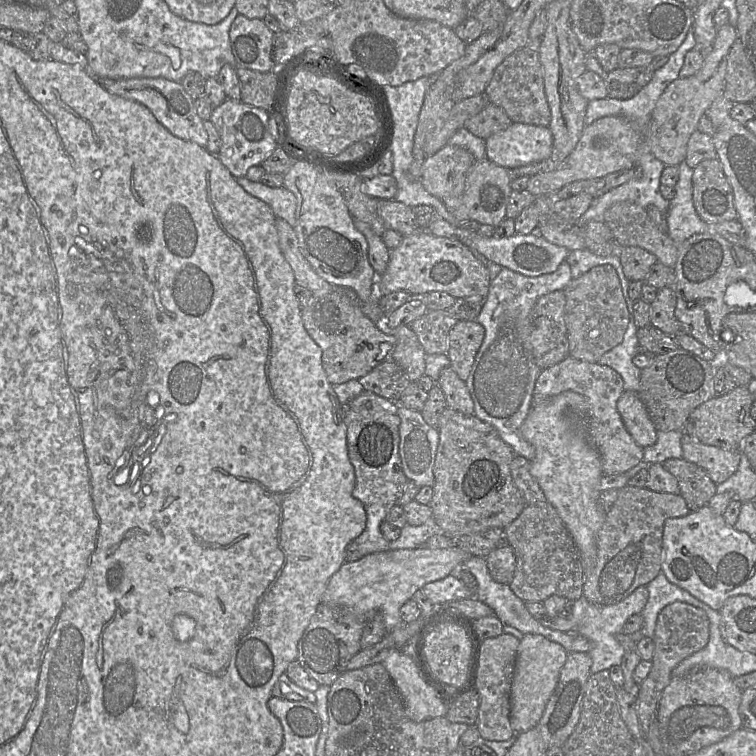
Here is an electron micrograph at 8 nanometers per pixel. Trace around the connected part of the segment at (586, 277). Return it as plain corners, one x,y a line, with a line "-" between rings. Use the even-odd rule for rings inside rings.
611,265
595,266
580,277
573,278
563,291
566,296
569,356
597,363
602,355
623,341
629,324
629,310
618,274

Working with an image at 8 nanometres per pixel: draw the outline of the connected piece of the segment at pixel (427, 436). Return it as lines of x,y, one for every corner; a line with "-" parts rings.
398,404
397,414
400,418
399,425
399,455
402,468
408,480
419,487
434,485
433,466
439,443
438,429
425,422
421,413

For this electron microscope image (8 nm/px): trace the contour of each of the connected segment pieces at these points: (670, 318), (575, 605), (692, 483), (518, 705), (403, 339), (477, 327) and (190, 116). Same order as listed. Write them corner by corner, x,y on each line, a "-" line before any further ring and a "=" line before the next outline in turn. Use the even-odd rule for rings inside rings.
673,286
658,289
651,302
650,324
662,332
676,336
681,332
681,323
675,317
676,293
=
639,586
628,597
616,604
594,604
589,602
583,595
571,603
572,617
575,618
578,625
576,631
591,642
591,648
588,651
592,659
591,674
608,670
614,665
620,665
625,649
617,641
615,635
622,633
622,627
630,616
641,614
648,597
649,593
646,586
=
671,458
661,463
676,479
679,494
685,500
689,511
695,511
708,504
716,494
716,484
704,469
684,458
=
524,634
517,648
510,691
510,726
521,733
537,726
559,679
568,652
565,648
539,634
=
408,325
398,326
390,333
397,339
393,361
401,367
410,382
416,381
424,375
426,355
417,335
=
459,320
450,330
447,355
461,380
467,380
484,337
485,328
478,321
=
161,77
156,78
129,78
129,79
100,79
101,85
111,94
139,102
146,106
169,132
173,135
197,143
205,147
208,134
204,128
203,120
198,116
194,100
185,91
180,82

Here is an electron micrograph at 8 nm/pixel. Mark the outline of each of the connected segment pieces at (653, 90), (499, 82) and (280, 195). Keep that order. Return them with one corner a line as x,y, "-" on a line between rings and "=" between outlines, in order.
691,26
685,40
674,53
670,54
668,62
660,69
656,70
651,81
632,98
617,99
606,97
588,101
585,115
586,126
602,117
622,116
635,125
638,130
644,130
650,122
652,111
655,108
659,97
663,94
664,90
671,82
679,78
679,73
684,63
684,57
686,53
694,49
695,46
696,40
694,36
694,28
=
531,45
522,47
499,64
485,89
489,101
500,107
513,122
548,126
551,111
545,94
542,65
538,48
=
246,177
235,178
237,183
250,195
262,200
272,209
276,217
282,218
293,228
296,225
296,197
284,186
271,188

